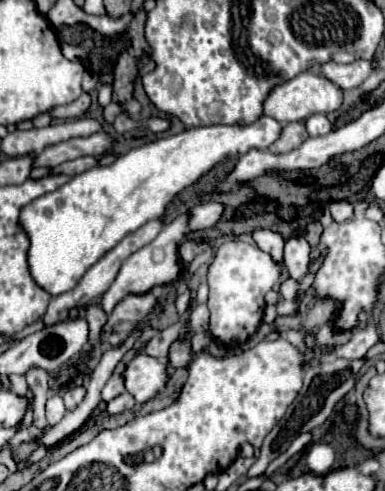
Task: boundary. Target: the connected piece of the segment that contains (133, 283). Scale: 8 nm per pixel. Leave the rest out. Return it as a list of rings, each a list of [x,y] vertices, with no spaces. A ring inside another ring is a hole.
[[[183,213],[179,217],[175,217],[171,223],[167,223],[159,235],[149,241],[147,245],[143,245],[143,249],[135,251],[121,267],[117,279],[113,281],[113,285],[107,289],[107,293],[103,295],[103,301],[101,301],[101,307],[105,313],[111,313],[113,307],[125,297],[125,295],[131,295],[131,293],[147,293],[151,291],[153,287],[157,285],[165,285],[165,283],[173,283],[179,275],[181,275],[181,261],[179,261],[179,255],[177,255],[177,249],[179,249],[179,243],[185,239],[187,235],[187,221],[189,221],[189,213]]]

